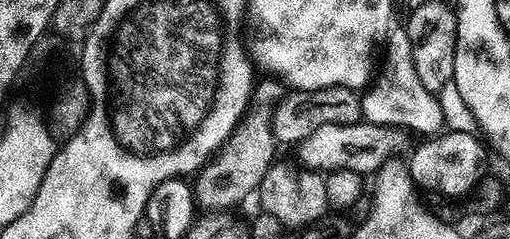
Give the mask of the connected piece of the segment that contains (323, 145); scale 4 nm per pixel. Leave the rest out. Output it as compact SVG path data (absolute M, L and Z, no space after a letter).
M364 120L354 122L349 126L322 126L317 133L312 134L306 141L298 143L299 150L298 161L304 167L320 172L330 172L333 170L348 170L357 172L364 176L374 175L381 167L392 160L400 157L399 153L407 146L408 135L402 129L395 126L378 126L375 123L369 123Z

